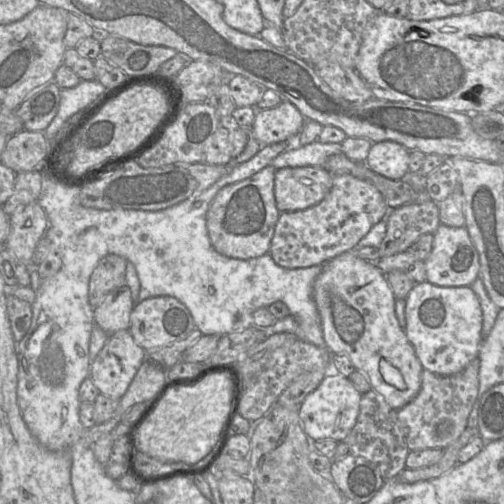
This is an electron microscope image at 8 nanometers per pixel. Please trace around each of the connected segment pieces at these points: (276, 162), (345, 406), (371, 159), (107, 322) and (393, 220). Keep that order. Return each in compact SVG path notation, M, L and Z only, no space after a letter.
M315 141L297 148L289 148L271 161L275 169L285 167L323 167L328 157L342 153L341 143Z
M340 373L325 376L319 386L305 397L298 409L306 436L312 441L345 440L356 424L362 395L348 377Z
M385 140L373 143L365 163L368 167L391 180L401 180L409 171L410 151L403 145Z
M127 286L117 288L93 308L94 322L107 334L128 330L134 305L130 289Z
M427 199L422 202L410 202L391 209L386 219L388 223L387 232L379 245L381 258L406 251L421 235L434 234L441 225L438 203L432 199Z

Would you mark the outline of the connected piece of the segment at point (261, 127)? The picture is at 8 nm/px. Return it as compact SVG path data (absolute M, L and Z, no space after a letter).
M289 101L278 106L257 110L251 125L253 135L262 145L292 139L301 130L305 121L300 111Z

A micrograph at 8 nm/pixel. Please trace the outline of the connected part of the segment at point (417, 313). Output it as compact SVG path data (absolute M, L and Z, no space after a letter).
M428 281L415 284L406 298L405 316L405 333L425 370L450 376L478 358L483 341L483 312L470 286L444 287Z

